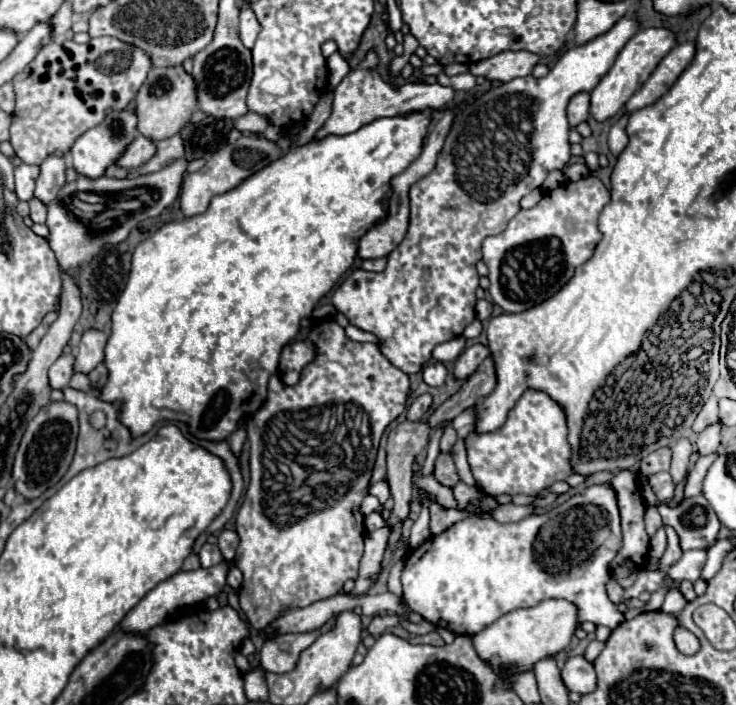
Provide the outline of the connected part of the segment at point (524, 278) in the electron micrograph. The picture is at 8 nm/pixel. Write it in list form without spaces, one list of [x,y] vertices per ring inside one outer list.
[[[588,175],[574,183],[564,183],[544,193],[532,209],[520,209],[508,227],[482,243],[482,261],[488,267],[490,297],[506,313],[526,311],[550,295],[574,275],[574,269],[586,263],[602,233],[598,231],[598,215],[610,203],[610,193],[602,181]]]

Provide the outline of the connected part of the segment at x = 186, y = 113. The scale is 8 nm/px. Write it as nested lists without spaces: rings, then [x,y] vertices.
[[[154,67],[134,99],[134,113],[138,117],[136,129],[152,141],[162,141],[176,135],[190,121],[196,109],[198,101],[194,95],[194,79],[182,67]]]

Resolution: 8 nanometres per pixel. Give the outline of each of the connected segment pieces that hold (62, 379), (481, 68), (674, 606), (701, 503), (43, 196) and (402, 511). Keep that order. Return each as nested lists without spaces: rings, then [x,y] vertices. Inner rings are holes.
[[[68,353],[68,355],[58,357],[58,361],[48,371],[50,387],[52,389],[64,389],[68,385],[68,381],[70,381],[72,373],[74,373],[74,355]]]
[[[504,51],[484,61],[472,63],[470,73],[476,77],[484,77],[488,81],[506,83],[516,77],[528,77],[538,61],[540,57],[530,51]]]
[[[672,589],[672,591],[666,595],[660,611],[678,617],[678,615],[682,613],[682,609],[686,607],[686,603],[688,603],[688,601],[686,601],[686,597],[680,593],[680,589]]]
[[[704,495],[682,501],[678,507],[656,505],[664,525],[672,525],[680,537],[680,547],[684,551],[690,549],[708,549],[710,543],[716,541],[720,531],[720,521],[704,499]]]
[[[50,155],[50,159],[46,159],[46,163],[40,165],[40,177],[36,179],[34,197],[40,199],[44,205],[54,201],[62,183],[66,183],[64,171],[66,171],[64,159]]]
[[[404,421],[400,425],[396,425],[390,433],[388,433],[388,485],[390,485],[390,493],[394,499],[394,509],[392,515],[388,519],[388,527],[394,529],[398,523],[404,523],[410,515],[410,499],[412,499],[412,465],[414,465],[414,457],[428,445],[428,433],[430,427],[426,427],[424,421]]]

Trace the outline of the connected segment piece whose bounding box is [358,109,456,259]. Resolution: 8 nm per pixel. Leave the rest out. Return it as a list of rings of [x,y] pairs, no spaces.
[[[456,109],[444,111],[442,119],[436,123],[436,127],[432,129],[432,133],[428,135],[428,141],[426,141],[422,153],[420,153],[400,175],[396,175],[396,177],[390,181],[392,195],[390,195],[388,217],[386,217],[382,223],[374,225],[370,231],[366,231],[366,233],[362,235],[362,239],[360,239],[360,243],[358,243],[358,257],[360,257],[360,259],[380,259],[380,257],[388,257],[388,253],[404,239],[406,229],[408,229],[408,209],[410,209],[410,207],[408,207],[408,189],[410,189],[418,179],[426,177],[426,175],[434,169],[434,163],[436,163],[436,159],[438,159],[438,153],[442,151],[442,145],[444,145],[444,141],[446,141],[446,135],[448,135],[448,131],[450,131],[450,127],[452,127],[454,115],[456,115]]]

